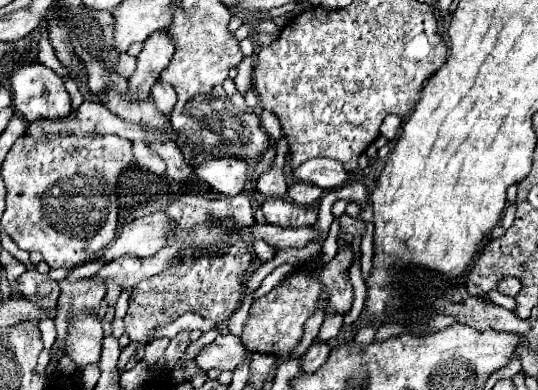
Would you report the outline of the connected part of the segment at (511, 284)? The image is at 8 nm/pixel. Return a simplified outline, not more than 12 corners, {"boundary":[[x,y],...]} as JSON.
{"boundary":[[506,276],[498,282],[498,292],[516,296],[522,288],[518,278]]}

